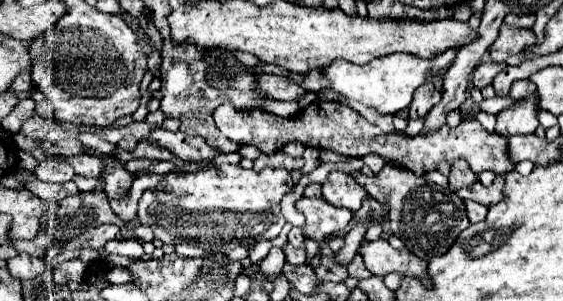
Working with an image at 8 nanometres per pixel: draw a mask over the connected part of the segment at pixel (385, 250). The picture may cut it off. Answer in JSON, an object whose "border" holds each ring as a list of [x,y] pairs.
{"border":[[[387,239],[377,241],[363,241],[359,247],[359,255],[363,257],[365,267],[379,277],[385,277],[387,273],[403,273],[409,277],[421,279],[425,285],[429,285],[427,277],[427,261],[421,257],[415,257],[413,253],[407,253],[407,249],[399,251],[389,245]]]}

